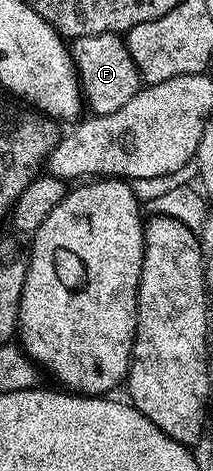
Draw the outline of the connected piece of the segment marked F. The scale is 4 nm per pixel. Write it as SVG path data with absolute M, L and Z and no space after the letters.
M119 33L79 36L73 41L72 55L85 107L95 116L119 110L143 87L144 81L138 75L138 67L132 62L126 41Z

